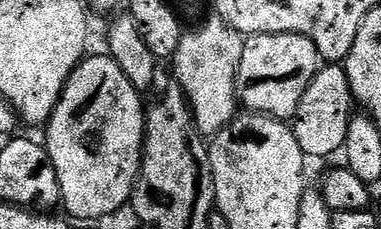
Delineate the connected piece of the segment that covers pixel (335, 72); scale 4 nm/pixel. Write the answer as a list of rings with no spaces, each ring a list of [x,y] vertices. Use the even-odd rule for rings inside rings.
[[[326,64],[319,69],[304,92],[290,125],[301,152],[314,160],[326,158],[337,151],[339,153],[345,147],[348,126],[353,116],[354,99],[345,69],[338,64]]]

